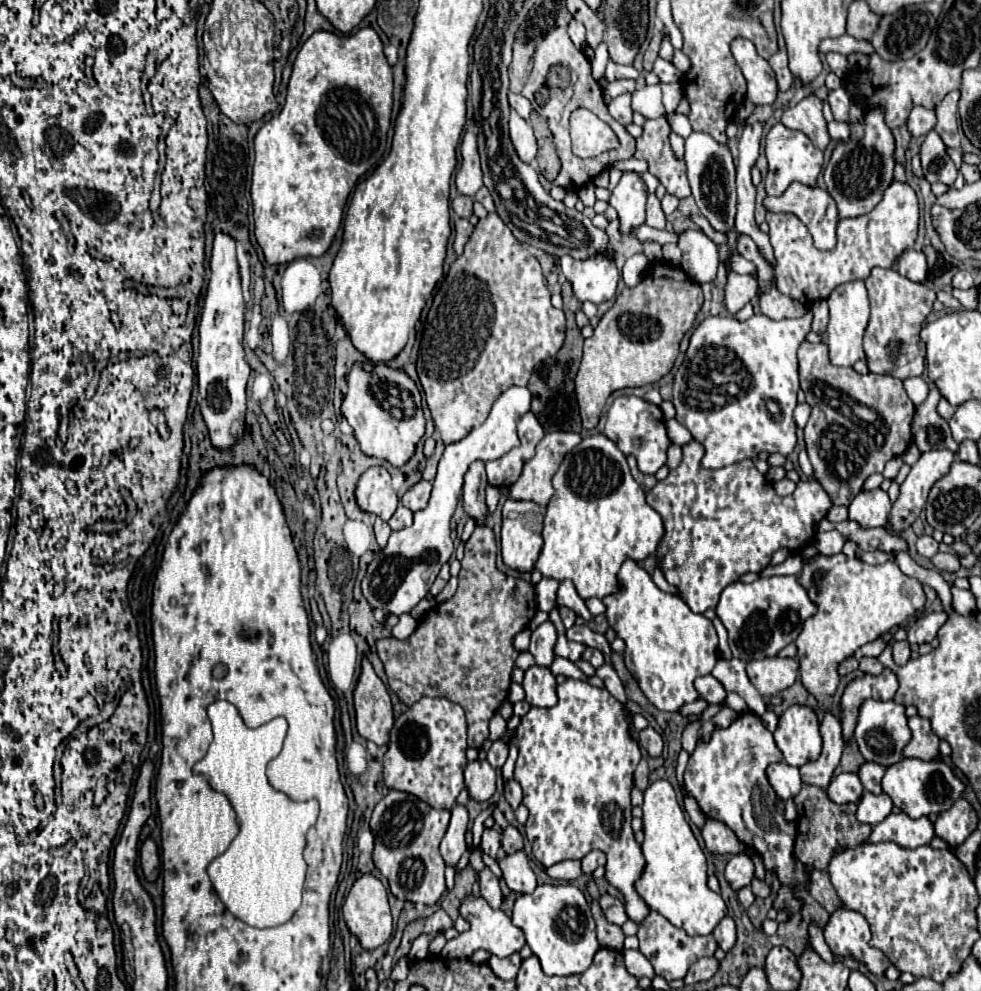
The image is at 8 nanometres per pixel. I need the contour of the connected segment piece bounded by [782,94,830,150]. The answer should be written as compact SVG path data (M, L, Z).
M814 94L806 96L800 104L786 108L782 114L782 124L790 130L802 130L820 150L824 150L830 142L826 120L822 116L822 102Z

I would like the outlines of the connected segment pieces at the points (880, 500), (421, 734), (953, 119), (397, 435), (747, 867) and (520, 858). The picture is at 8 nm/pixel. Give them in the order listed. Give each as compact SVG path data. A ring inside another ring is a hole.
M876 488L872 492L860 492L850 508L850 520L860 524L860 528L876 528L876 526L884 526L888 512L890 512L890 498L884 490Z
M422 698L412 708L408 708L394 724L390 732L388 750L384 754L384 782L388 788L402 790L418 796L432 808L450 810L456 804L456 796L464 788L464 768L466 760L466 718L462 706L446 700L446 698Z
M960 90L946 94L946 98L936 106L936 132L944 140L948 148L960 150L960 134L958 134L958 100Z
M354 362L352 370L348 372L348 390L342 400L342 414L348 424L354 428L354 436L364 454L384 458L392 466L404 466L420 438L424 436L424 416L420 404L420 392L414 380L388 364L362 364Z
M734 854L726 864L726 880L732 890L750 886L754 878L754 864L746 854Z
M524 850L504 856L500 860L500 868L508 888L516 894L528 894L536 888L536 876L528 864L528 856Z

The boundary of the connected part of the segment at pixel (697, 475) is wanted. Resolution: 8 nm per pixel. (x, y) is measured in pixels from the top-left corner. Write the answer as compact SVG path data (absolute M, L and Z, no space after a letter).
M696 440L686 444L684 458L676 470L670 470L668 478L660 480L648 494L648 504L662 516L666 526L666 536L658 546L658 562L662 564L664 576L668 584L678 588L678 596L690 606L692 612L704 612L708 608L716 608L720 592L736 582L746 572L760 572L770 564L770 558L776 550L788 548L788 552L802 550L808 540L814 538L814 526L826 518L832 508L832 500L826 490L816 480L798 482L792 496L780 498L772 484L756 470L750 458L740 460L738 464L720 468L720 470L704 470L700 460L704 456L704 446Z

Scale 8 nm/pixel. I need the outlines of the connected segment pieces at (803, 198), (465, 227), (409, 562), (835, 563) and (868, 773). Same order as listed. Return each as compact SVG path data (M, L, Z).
M792 182L784 194L780 196L766 196L764 208L768 212L786 212L790 210L796 214L810 230L814 242L828 244L822 248L832 248L830 244L836 242L836 224L838 224L838 210L834 200L826 190L804 186L800 182Z
M458 218L456 222L454 222L454 228L456 228L456 236L454 236L454 252L460 256L462 252L464 252L464 244L468 242L468 238L470 238L470 234L472 234L472 224L468 222L468 220L462 220L462 218Z
M512 386L494 402L482 426L474 428L460 442L446 446L438 464L436 478L432 482L432 494L426 508L414 514L412 526L392 532L386 548L368 566L368 572L362 580L362 592L372 608L386 608L388 612L400 616L402 612L410 612L428 594L438 570L442 568L442 564L448 562L448 558L454 552L454 542L450 540L450 520L458 506L468 466L476 460L488 462L502 458L512 448L516 448L520 442L516 434L516 424L528 410L530 410L530 390L522 386Z
M842 552L836 554L836 556L830 556L830 558L818 554L814 558L814 562L804 564L798 578L800 578L802 586L806 586L810 598L818 604L818 612L812 618L806 620L806 626L804 626L802 634L796 640L800 678L802 678L804 688L818 698L818 702L824 710L828 710L830 708L830 698L832 698L832 694L834 694L834 690L840 682L840 676L836 672L838 664L844 658L852 656L860 646L864 646L868 642L874 642L876 638L886 634L890 628L902 624L908 616L912 616L916 610L920 610L924 606L926 596L924 596L922 584L916 578L906 576L898 568L896 562L888 560L884 564L870 566L870 564L862 562L860 558L848 558Z
M866 762L858 772L858 776L860 776L862 784L864 784L864 790L868 790L872 794L882 794L880 780L882 780L884 772L886 772L886 768L882 768L882 766L874 764L874 762Z

